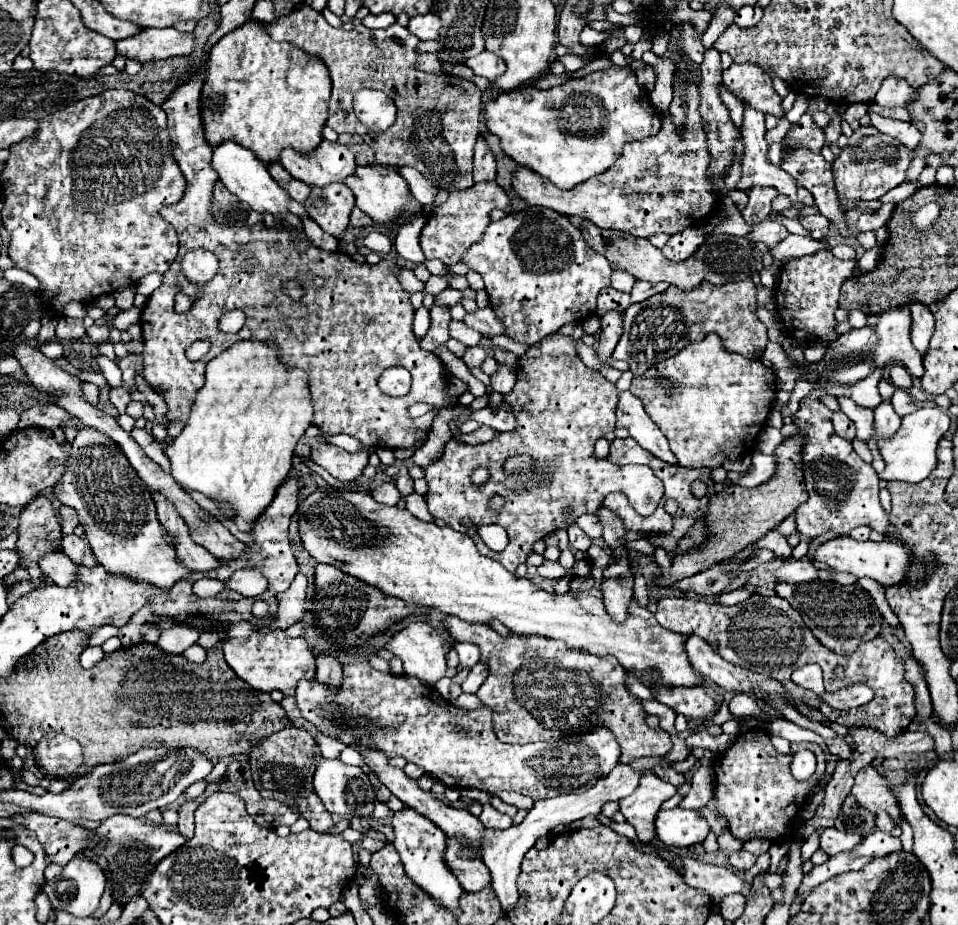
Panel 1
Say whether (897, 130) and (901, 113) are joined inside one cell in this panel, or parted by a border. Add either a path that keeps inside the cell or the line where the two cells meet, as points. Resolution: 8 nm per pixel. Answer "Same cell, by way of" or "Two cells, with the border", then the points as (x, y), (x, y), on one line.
Two cells, with the border (869, 111), (874, 111), (876, 114), (879, 114), (884, 118), (891, 118), (899, 121), (910, 121)

